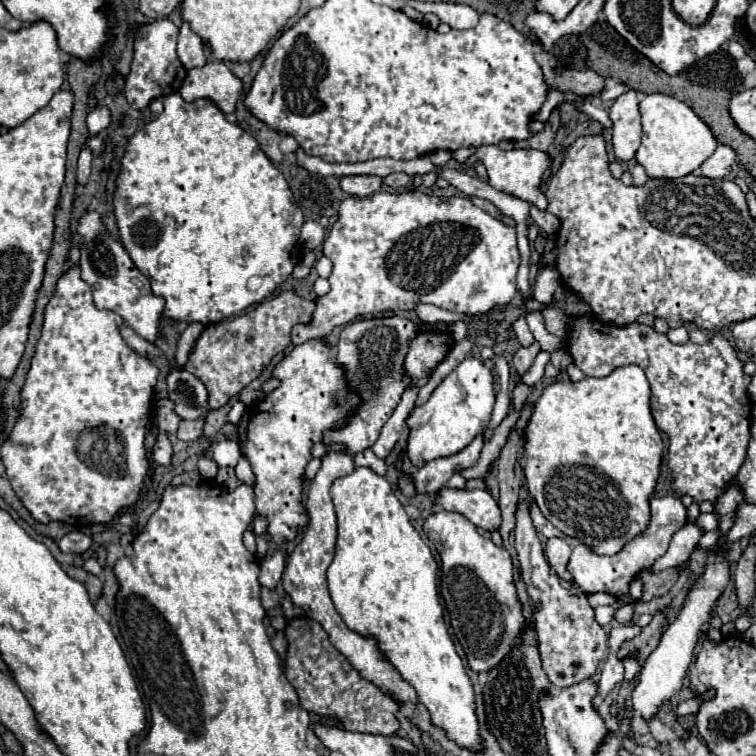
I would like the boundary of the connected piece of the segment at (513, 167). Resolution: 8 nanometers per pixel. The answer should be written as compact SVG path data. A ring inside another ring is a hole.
M481 146L465 164L471 168L475 160L481 160L487 168L487 176L489 176L489 184L499 190L499 192L505 192L509 196L515 196L519 200L525 200L537 208L545 211L548 206L548 200L542 191L541 181L545 170L551 166L553 158L549 152L541 152L541 150L533 150L533 148L527 148L527 150L499 150L497 146Z

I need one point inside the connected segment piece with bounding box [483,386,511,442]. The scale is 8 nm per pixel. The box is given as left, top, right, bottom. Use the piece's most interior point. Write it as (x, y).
(502, 406)

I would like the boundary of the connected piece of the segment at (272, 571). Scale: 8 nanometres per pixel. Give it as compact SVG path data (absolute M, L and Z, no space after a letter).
M275 552L271 558L265 558L261 562L261 574L259 574L259 582L265 588L275 588L277 582L281 580L283 574L283 560L285 560L285 552Z

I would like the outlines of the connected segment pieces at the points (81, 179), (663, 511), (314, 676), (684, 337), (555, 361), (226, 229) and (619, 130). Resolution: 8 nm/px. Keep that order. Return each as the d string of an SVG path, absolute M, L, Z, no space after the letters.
M83 148L81 150L81 156L79 156L79 166L77 166L77 182L83 186L89 178L89 172L91 172L91 160L93 160L93 154L89 148Z
M655 496L651 498L651 522L647 526L645 532L641 532L641 536L633 538L619 554L615 556L597 556L593 554L589 548L585 548L583 544L573 546L573 554L569 558L567 570L575 582L575 586L579 590L583 590L585 594L595 594L595 592L607 592L613 596L623 596L625 592L629 592L629 584L631 580L645 568L649 568L657 558L661 558L671 542L671 536L683 528L687 522L687 508L683 506L683 502L675 496Z
M293 618L285 628L285 638L289 642L285 658L285 676L299 694L299 702L307 712L319 716L333 716L345 730L385 734L391 736L399 730L399 720L395 712L399 704L383 694L373 682L359 676L359 672L345 660L345 656L331 646L327 632L309 618Z
M685 326L675 328L675 330L669 330L669 332L667 332L667 338L669 338L673 344L685 344L685 342L689 342L689 330L687 330Z
M557 350L557 352L553 352L553 356L551 356L551 364L553 364L555 368L559 368L559 370L565 370L571 362L573 362L573 360L571 360L571 356L569 356L565 350Z
M179 92L165 96L165 110L145 124L129 142L127 152L123 156L123 168L117 178L117 192L115 192L115 216L117 226L121 232L121 240L125 250L129 252L135 266L149 278L151 290L157 296L165 298L165 316L173 320L183 322L201 322L201 324L213 324L221 322L233 314L241 314L251 304L259 304L263 298L271 296L277 286L281 286L293 272L295 264L299 262L299 228L303 224L303 212L293 202L293 194L289 190L287 180L283 174L271 164L271 160L265 156L265 152L259 148L259 142L239 128L237 124L231 124L225 114L215 106L215 102L201 98L195 102L185 102Z
M637 92L621 94L609 110L613 120L613 150L621 162L629 162L641 144L641 114L637 108Z

